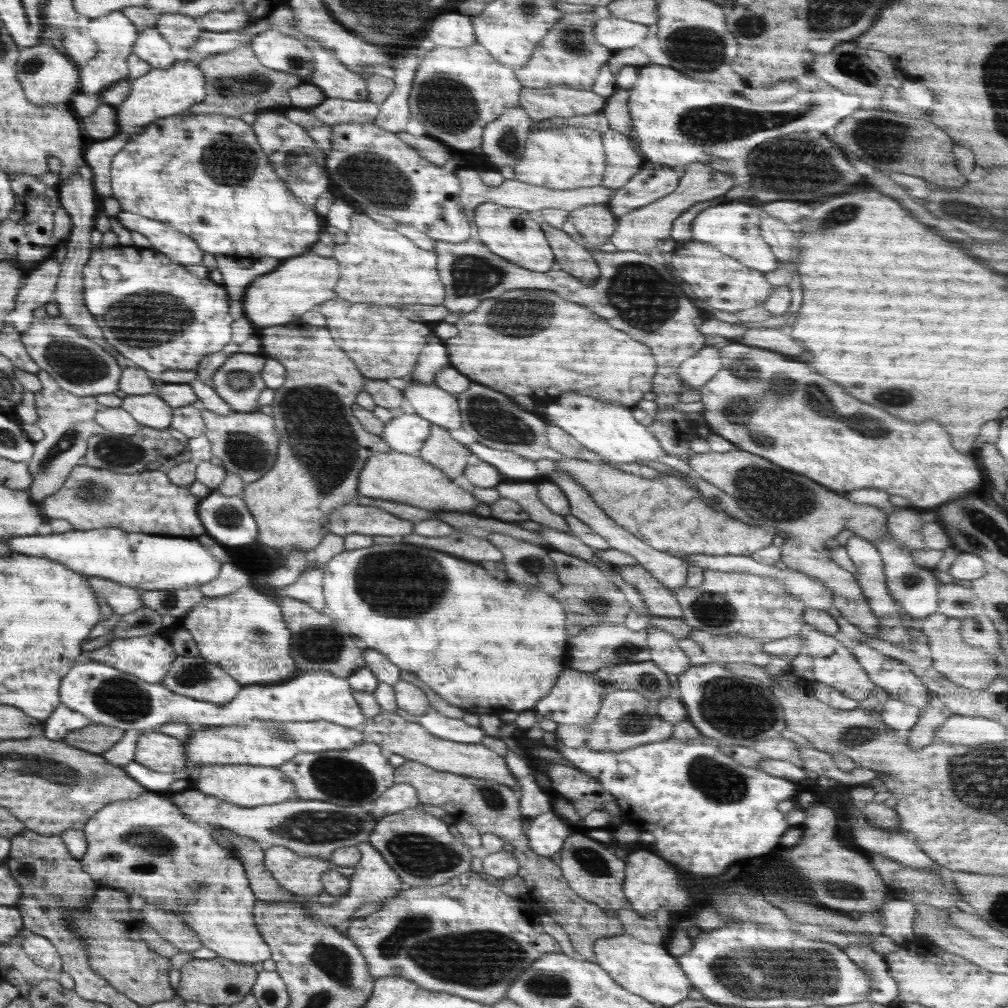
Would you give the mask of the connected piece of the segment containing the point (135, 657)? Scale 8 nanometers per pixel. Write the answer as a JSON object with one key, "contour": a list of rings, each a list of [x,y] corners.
{"contour":[[[156,634],[128,639],[114,639],[111,643],[94,650],[94,661],[103,662],[118,670],[134,674],[144,682],[160,684],[172,661],[177,657],[168,638]]]}

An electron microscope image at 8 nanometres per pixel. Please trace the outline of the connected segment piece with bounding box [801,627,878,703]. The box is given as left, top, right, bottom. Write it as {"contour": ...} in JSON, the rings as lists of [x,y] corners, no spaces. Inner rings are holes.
{"contour":[[[806,627],[805,630],[801,653],[811,656],[814,680],[843,691],[846,696],[853,698],[859,703],[878,689],[877,684],[870,680],[869,674],[861,667],[858,659],[851,653],[846,643],[837,641],[834,637],[811,627]]]}

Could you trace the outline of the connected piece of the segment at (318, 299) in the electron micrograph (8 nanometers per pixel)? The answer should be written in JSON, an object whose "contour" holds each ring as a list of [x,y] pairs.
{"contour":[[[312,252],[284,260],[270,274],[258,276],[244,294],[244,314],[256,328],[268,328],[292,322],[308,312],[312,306],[336,298],[334,286],[338,280],[338,262],[334,258],[322,258]]]}

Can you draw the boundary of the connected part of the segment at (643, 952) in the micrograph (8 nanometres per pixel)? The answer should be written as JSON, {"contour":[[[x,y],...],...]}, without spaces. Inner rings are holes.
{"contour":[[[625,931],[618,936],[598,938],[592,948],[600,966],[620,986],[648,1002],[674,1006],[688,999],[688,994],[693,990],[691,980],[663,945],[642,943]]]}

